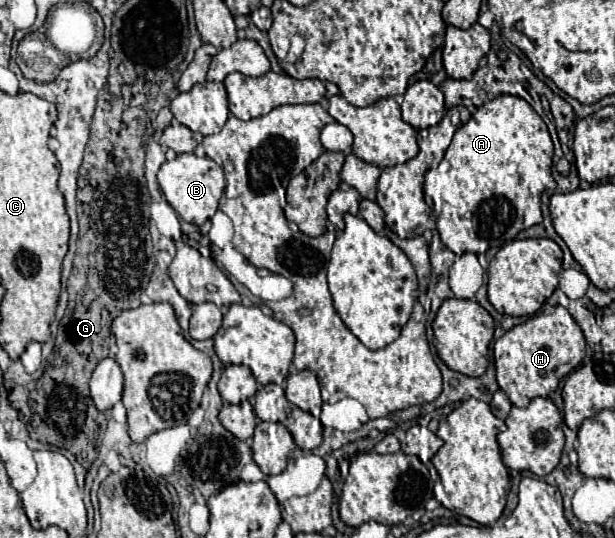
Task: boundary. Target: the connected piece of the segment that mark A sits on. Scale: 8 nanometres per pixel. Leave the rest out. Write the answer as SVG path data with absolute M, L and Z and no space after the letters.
M497 96L491 102L477 108L477 112L459 126L445 158L435 170L427 172L425 202L431 206L437 218L437 231L441 242L455 254L483 254L489 248L515 240L515 236L541 222L541 194L543 190L555 190L551 176L553 142L543 118L519 96Z

